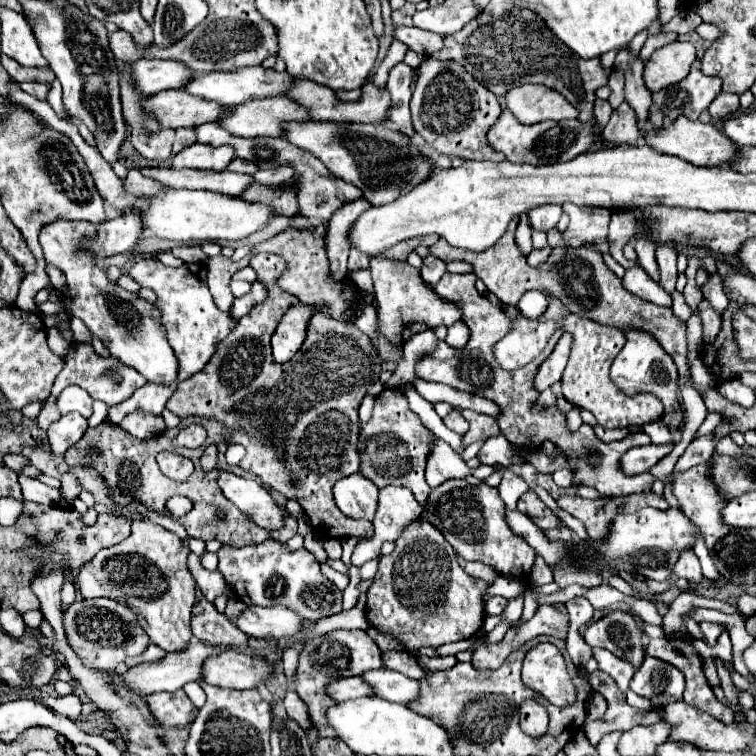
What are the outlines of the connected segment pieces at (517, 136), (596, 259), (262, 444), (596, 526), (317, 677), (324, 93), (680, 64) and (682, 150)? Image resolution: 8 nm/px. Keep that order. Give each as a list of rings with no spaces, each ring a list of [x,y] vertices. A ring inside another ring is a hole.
[[[595,100],[594,103],[594,122],[582,124],[580,120],[560,120],[560,122],[538,122],[532,126],[520,124],[514,120],[514,114],[510,110],[502,110],[498,124],[494,124],[494,130],[488,132],[488,140],[494,150],[504,152],[510,162],[518,164],[554,164],[554,162],[566,162],[572,160],[574,156],[580,156],[586,152],[592,142],[596,140],[594,136],[602,132],[602,128],[608,124],[612,114],[612,108],[606,100]],[[596,126],[596,132],[594,132]]]
[[[518,218],[510,222],[510,228],[506,234],[494,244],[492,248],[484,252],[470,252],[470,250],[460,250],[450,246],[446,240],[438,240],[434,246],[430,246],[432,256],[440,258],[442,262],[454,262],[454,260],[464,260],[470,262],[476,270],[476,276],[486,284],[486,288],[498,296],[498,300],[504,306],[516,306],[518,300],[522,298],[524,292],[528,290],[548,290],[558,296],[572,314],[584,314],[588,320],[594,320],[598,324],[608,324],[616,326],[620,330],[626,328],[640,328],[650,334],[660,342],[660,346],[672,356],[676,368],[678,368],[678,386],[682,388],[684,384],[694,386],[694,382],[688,376],[688,364],[686,364],[686,354],[688,354],[688,342],[686,342],[686,332],[682,330],[682,320],[678,320],[672,314],[672,308],[662,308],[652,302],[646,302],[622,288],[620,278],[610,272],[610,268],[604,264],[604,258],[598,250],[590,246],[582,248],[554,248],[548,262],[542,264],[540,268],[530,268],[526,258],[518,252],[518,246],[514,242],[514,230],[518,226]]]
[[[256,254],[252,256],[250,266],[258,274],[256,282],[266,286],[266,300],[256,304],[246,316],[238,320],[238,326],[226,336],[226,340],[218,346],[218,352],[200,372],[178,384],[166,408],[180,418],[200,416],[222,422],[226,426],[226,442],[242,444],[246,448],[246,456],[238,466],[262,478],[264,484],[272,486],[280,494],[296,500],[308,514],[308,520],[318,538],[370,538],[374,534],[373,525],[344,516],[334,504],[332,488],[336,480],[360,470],[358,406],[370,384],[378,380],[378,354],[372,348],[368,336],[364,336],[356,324],[340,324],[322,314],[314,314],[306,328],[306,340],[296,356],[286,364],[274,362],[270,338],[278,326],[278,320],[290,306],[298,302],[298,298],[278,286],[278,278],[286,270],[286,262],[278,254]],[[270,388],[274,388],[274,400],[266,400]]]
[[[646,492],[646,494],[632,494],[626,498],[602,498],[602,500],[584,500],[580,496],[562,496],[558,498],[558,506],[568,510],[572,516],[586,524],[586,530],[592,540],[602,540],[608,536],[612,520],[618,514],[636,512],[640,508],[666,508],[668,502],[664,496]]]
[[[336,630],[336,632],[330,632],[326,636],[318,636],[318,638],[306,642],[306,646],[300,654],[294,690],[298,692],[298,696],[302,698],[310,710],[310,718],[312,718],[314,726],[318,728],[320,736],[326,736],[326,738],[336,736],[336,732],[326,722],[326,710],[336,704],[332,698],[328,698],[326,686],[340,680],[340,678],[358,676],[358,674],[364,674],[364,672],[376,670],[376,668],[384,668],[382,652],[380,652],[378,644],[364,630]]]
[[[294,80],[288,96],[298,100],[302,106],[306,106],[310,110],[310,116],[314,116],[314,120],[328,120],[328,122],[376,122],[378,124],[386,120],[386,112],[392,106],[388,90],[376,86],[374,82],[366,82],[362,86],[362,96],[356,102],[342,102],[338,100],[334,90],[310,80]]]
[[[674,40],[658,48],[644,66],[644,80],[650,92],[658,92],[666,86],[684,80],[696,60],[696,48],[692,42]]]
[[[680,116],[676,122],[672,122],[670,126],[664,126],[660,132],[648,130],[644,140],[648,146],[658,148],[658,152],[678,156],[678,158],[688,160],[690,164],[698,164],[698,166],[724,166],[724,164],[734,162],[734,158],[738,156],[738,146],[730,138],[726,138],[726,134],[718,126],[704,124],[700,120],[692,122],[686,116]]]

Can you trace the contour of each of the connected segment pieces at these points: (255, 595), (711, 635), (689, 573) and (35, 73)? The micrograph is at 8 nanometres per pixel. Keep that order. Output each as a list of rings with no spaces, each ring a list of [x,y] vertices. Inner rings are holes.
[[[264,540],[262,544],[236,548],[222,544],[216,552],[218,572],[234,588],[238,600],[246,606],[274,606],[282,604],[292,608],[308,622],[334,616],[342,612],[342,592],[320,572],[320,564],[306,548],[288,550],[276,540]]]
[[[700,622],[700,628],[702,628],[702,632],[706,634],[708,646],[714,646],[714,644],[716,644],[716,638],[718,638],[724,630],[728,630],[726,624],[714,624],[714,622]]]
[[[682,552],[678,564],[674,566],[674,574],[678,578],[684,578],[690,586],[702,584],[702,570],[694,552]]]
[[[2,54],[2,66],[16,82],[50,82],[54,80],[54,72],[48,68],[22,68],[16,60],[10,60],[6,54]]]

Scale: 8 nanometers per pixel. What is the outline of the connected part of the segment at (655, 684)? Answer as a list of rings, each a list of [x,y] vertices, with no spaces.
[[[646,656],[630,682],[630,690],[646,698],[654,698],[660,694],[682,698],[684,676],[674,666]]]

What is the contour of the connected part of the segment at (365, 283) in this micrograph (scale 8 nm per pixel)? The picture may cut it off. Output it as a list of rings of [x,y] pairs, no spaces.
[[[370,269],[358,270],[353,273],[348,272],[348,274],[359,289],[362,289],[371,295],[372,300],[374,300],[374,304],[376,304],[376,295]]]

